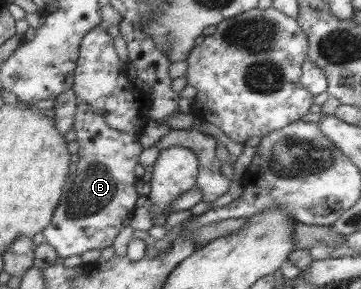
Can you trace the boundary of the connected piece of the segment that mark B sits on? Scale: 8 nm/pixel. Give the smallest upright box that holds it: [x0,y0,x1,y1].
[41,102,143,258]

